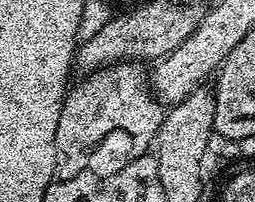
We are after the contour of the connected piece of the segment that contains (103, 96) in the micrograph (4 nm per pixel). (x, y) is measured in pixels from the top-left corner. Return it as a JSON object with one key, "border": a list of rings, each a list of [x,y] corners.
{"border":[[[135,61],[112,65],[84,78],[87,80],[80,87],[68,90],[59,111],[55,138],[55,170],[62,178],[72,179],[84,173],[112,175],[129,161],[148,154],[165,111],[151,89],[148,72],[139,67]]]}

